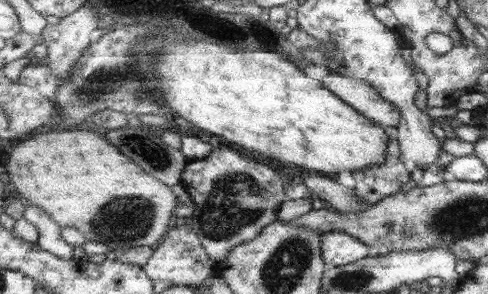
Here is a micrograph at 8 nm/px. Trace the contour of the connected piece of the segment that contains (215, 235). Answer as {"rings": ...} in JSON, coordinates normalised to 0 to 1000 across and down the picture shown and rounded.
{"rings":[[[457,497],[441,500],[416,544],[389,544],[371,629],[406,704],[389,769],[443,895],[465,884],[480,837],[523,816],[555,755],[572,752],[568,728],[590,684],[584,619],[564,571]]]}

